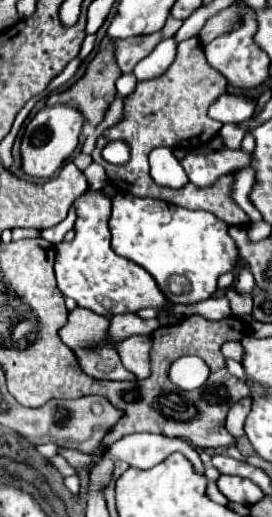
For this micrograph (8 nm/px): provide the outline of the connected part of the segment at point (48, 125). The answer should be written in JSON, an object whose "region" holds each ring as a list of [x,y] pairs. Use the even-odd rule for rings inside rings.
{"region":[[[53,105],[43,107],[27,125],[25,137],[21,143],[23,171],[31,177],[53,177],[55,171],[63,165],[63,161],[77,149],[79,135],[85,125],[83,115],[75,105]]]}

